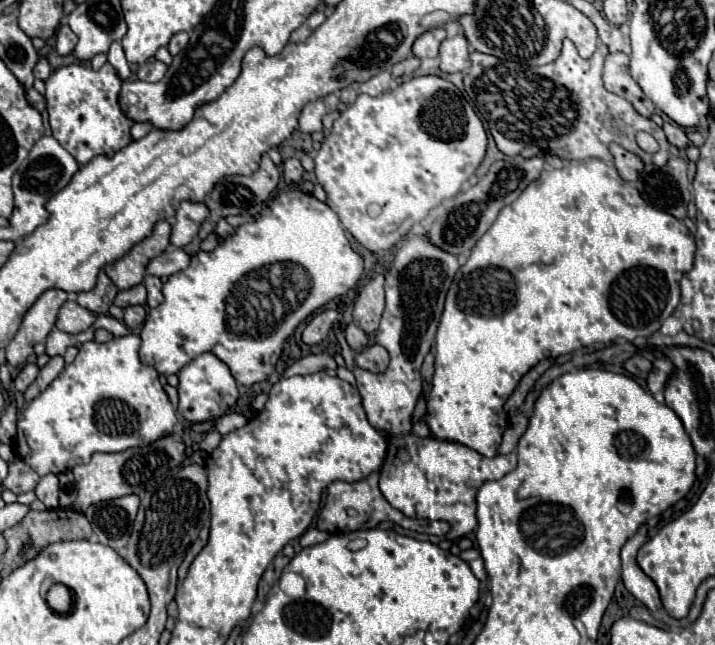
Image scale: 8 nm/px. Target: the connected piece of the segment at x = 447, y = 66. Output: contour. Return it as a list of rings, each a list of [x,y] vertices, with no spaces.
[[[464,35],[444,39],[440,45],[440,69],[444,73],[466,71],[470,67],[468,55],[468,39]]]

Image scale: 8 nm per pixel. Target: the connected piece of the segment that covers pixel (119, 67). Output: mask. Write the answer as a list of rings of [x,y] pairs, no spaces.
[[[112,43],[110,51],[108,51],[108,63],[116,69],[116,75],[122,81],[126,81],[130,77],[130,67],[128,67],[128,61],[124,57],[124,51],[122,51],[120,43]]]

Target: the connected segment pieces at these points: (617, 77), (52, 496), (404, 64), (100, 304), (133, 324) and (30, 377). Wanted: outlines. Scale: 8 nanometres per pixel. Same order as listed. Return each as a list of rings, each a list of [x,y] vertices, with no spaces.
[[[610,53],[606,57],[604,87],[610,93],[616,93],[616,95],[628,99],[634,105],[634,109],[644,117],[650,117],[656,109],[654,103],[642,93],[638,83],[632,79],[632,75],[628,71],[628,55],[626,53]]]
[[[54,473],[44,475],[40,479],[40,483],[36,485],[34,493],[48,509],[58,509],[60,507],[60,503],[58,503],[58,477]]]
[[[412,55],[412,57],[396,63],[396,65],[392,67],[392,75],[394,75],[394,77],[410,77],[418,67],[420,67],[420,59]]]
[[[104,271],[98,273],[98,283],[92,291],[86,293],[78,293],[76,301],[80,307],[96,313],[96,315],[106,315],[108,307],[112,305],[114,297],[118,293],[118,287],[108,279],[108,275]]]
[[[134,305],[134,307],[124,309],[124,323],[130,327],[130,331],[138,333],[142,323],[144,323],[144,319],[146,319],[146,307]]]
[[[26,363],[26,365],[20,369],[20,373],[16,375],[14,387],[16,387],[18,391],[26,391],[26,387],[36,379],[36,375],[38,375],[38,365],[36,365],[36,363]]]

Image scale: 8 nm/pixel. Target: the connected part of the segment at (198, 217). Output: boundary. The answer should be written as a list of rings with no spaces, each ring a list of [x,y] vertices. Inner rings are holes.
[[[182,201],[178,211],[176,211],[176,223],[172,227],[172,237],[170,241],[176,247],[184,247],[192,241],[192,237],[198,233],[202,221],[210,215],[208,207],[204,203],[190,203]]]

